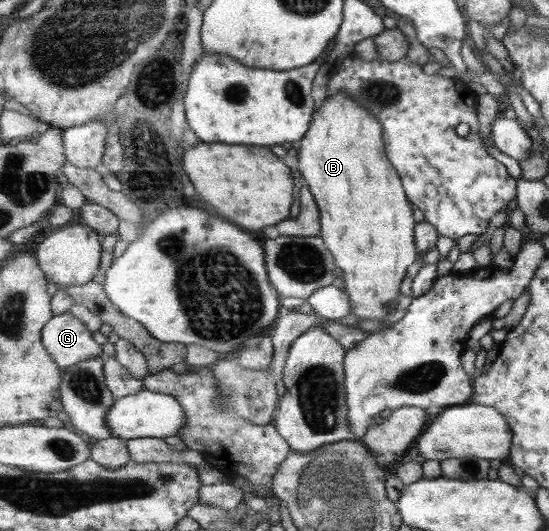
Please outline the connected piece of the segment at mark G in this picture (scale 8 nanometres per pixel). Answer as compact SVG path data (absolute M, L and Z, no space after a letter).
M69 311L53 315L42 328L41 340L46 351L62 370L87 360L103 358L103 346L92 338L91 332L83 321Z

